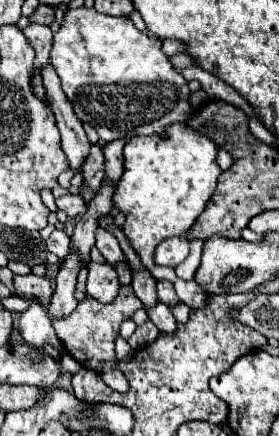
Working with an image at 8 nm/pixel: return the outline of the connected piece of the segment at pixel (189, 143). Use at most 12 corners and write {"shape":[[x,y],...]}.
{"shape":[[168,125],[124,145],[114,205],[152,275],[222,173],[212,139]]}

